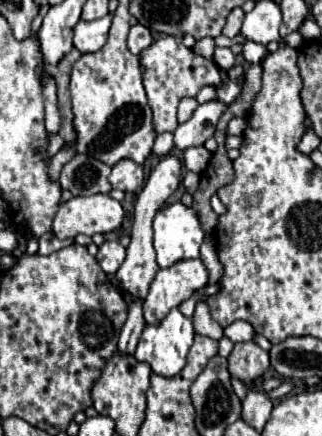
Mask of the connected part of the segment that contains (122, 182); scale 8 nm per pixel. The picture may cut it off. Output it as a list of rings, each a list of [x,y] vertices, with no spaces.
[[[119,160],[111,174],[109,174],[109,182],[113,188],[123,190],[123,192],[135,192],[139,186],[145,184],[145,174],[143,174],[143,166],[135,164],[133,160]]]

